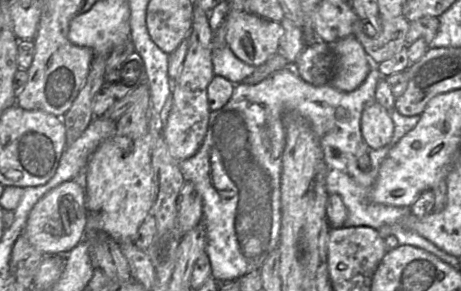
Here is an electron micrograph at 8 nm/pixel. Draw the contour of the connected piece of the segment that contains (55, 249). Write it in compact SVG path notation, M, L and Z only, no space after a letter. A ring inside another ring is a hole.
M80 180L65 181L42 196L31 209L23 233L43 256L67 255L84 237L86 192Z

